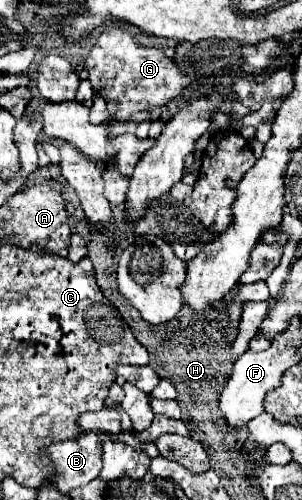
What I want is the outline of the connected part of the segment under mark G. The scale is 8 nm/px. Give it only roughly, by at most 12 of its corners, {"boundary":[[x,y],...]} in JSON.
{"boundary":[[109,27],[85,69],[113,119],[193,83],[163,49]]}

